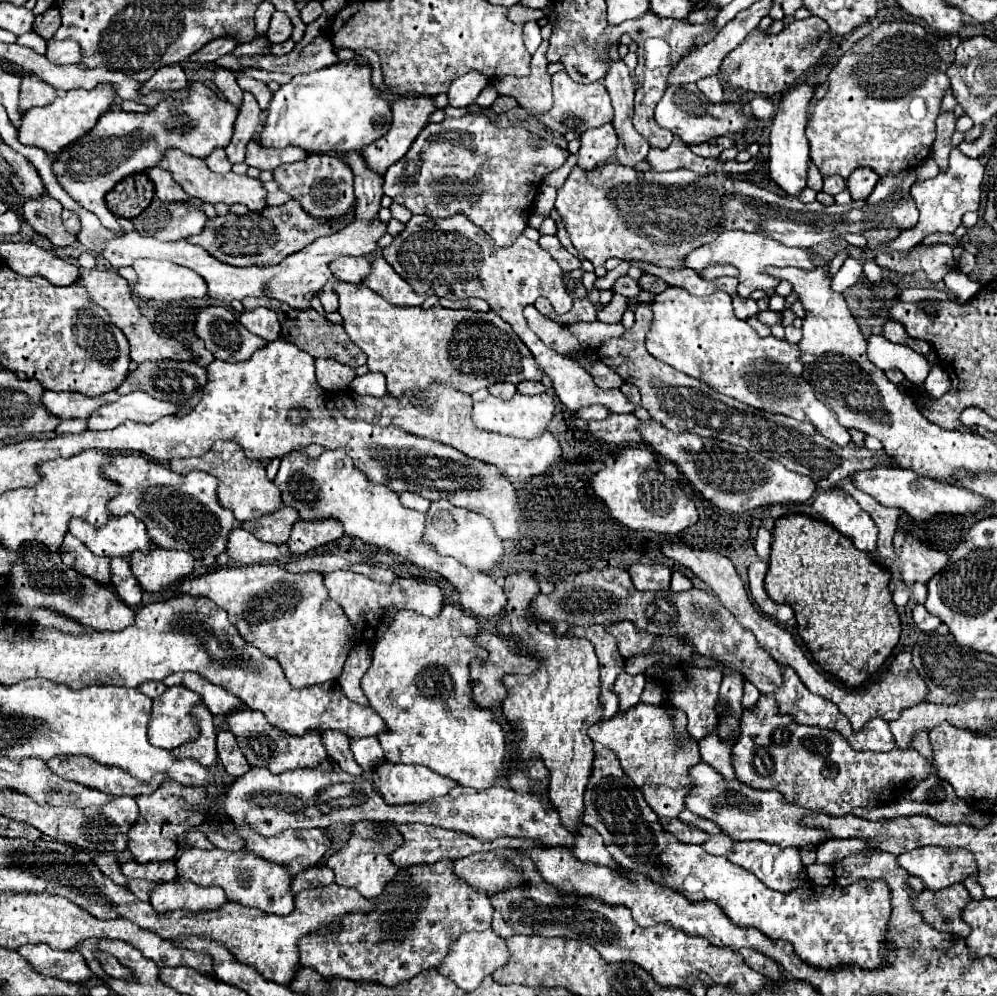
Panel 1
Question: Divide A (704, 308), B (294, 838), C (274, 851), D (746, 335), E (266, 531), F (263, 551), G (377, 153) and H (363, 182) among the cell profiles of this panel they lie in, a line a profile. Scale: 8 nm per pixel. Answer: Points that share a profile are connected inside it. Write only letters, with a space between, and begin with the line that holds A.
A D
B C
E
F
G
H

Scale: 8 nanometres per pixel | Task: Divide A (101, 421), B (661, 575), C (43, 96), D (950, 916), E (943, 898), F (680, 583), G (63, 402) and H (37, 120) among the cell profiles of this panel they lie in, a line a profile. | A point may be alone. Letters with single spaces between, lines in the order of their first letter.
A
B
C
D E
F
G
H

